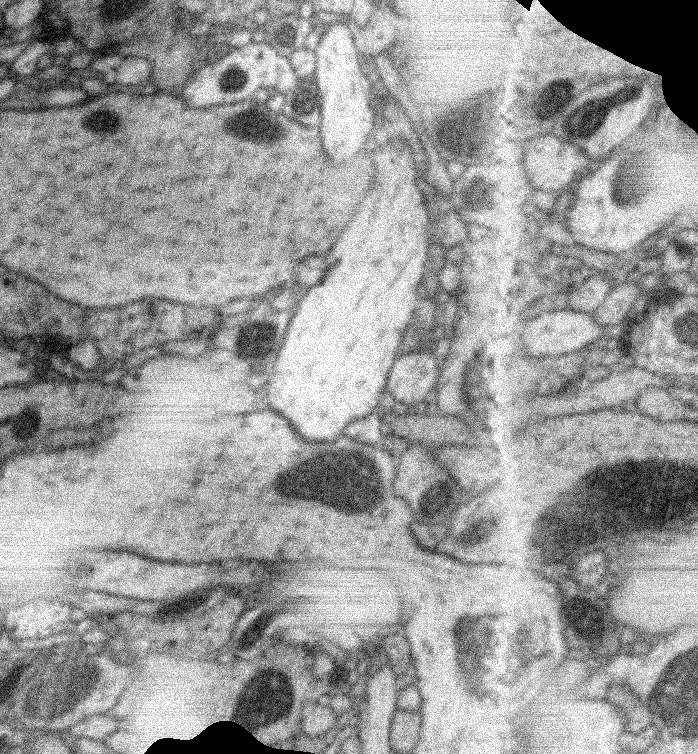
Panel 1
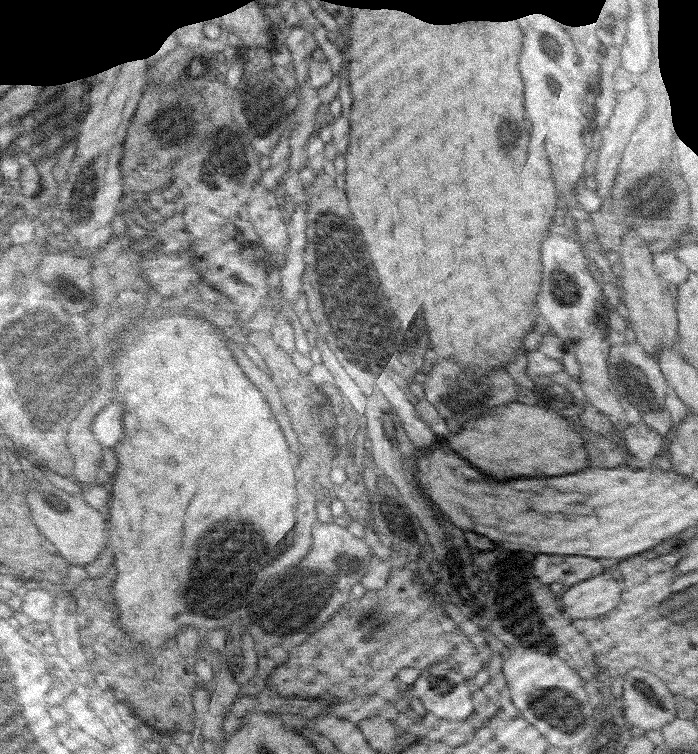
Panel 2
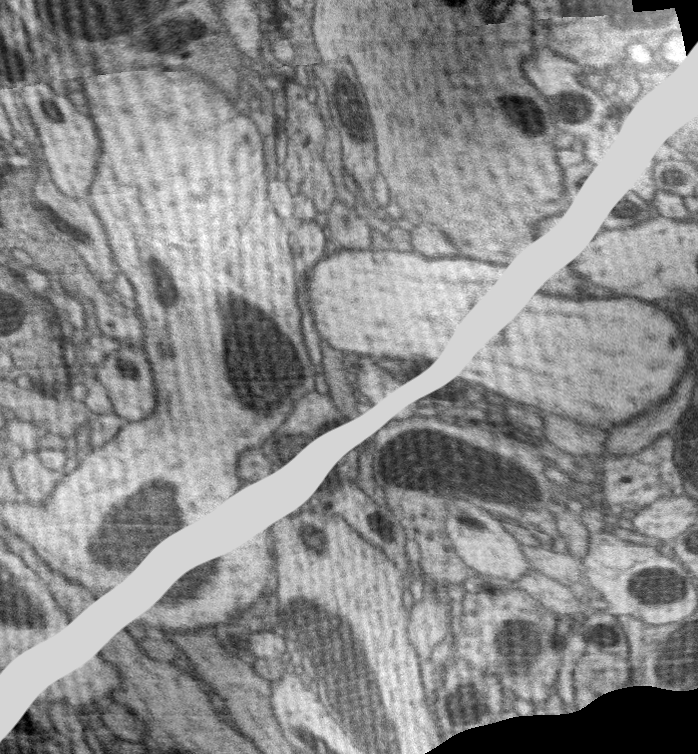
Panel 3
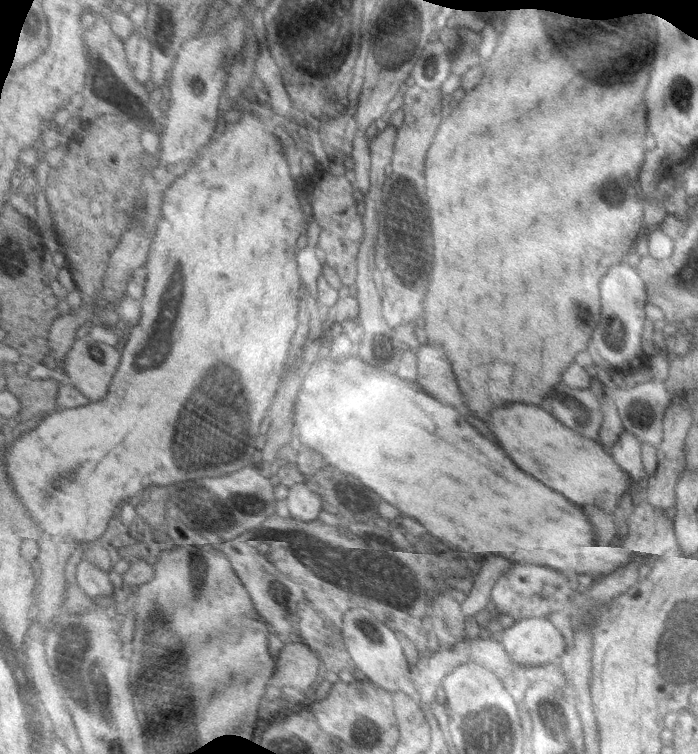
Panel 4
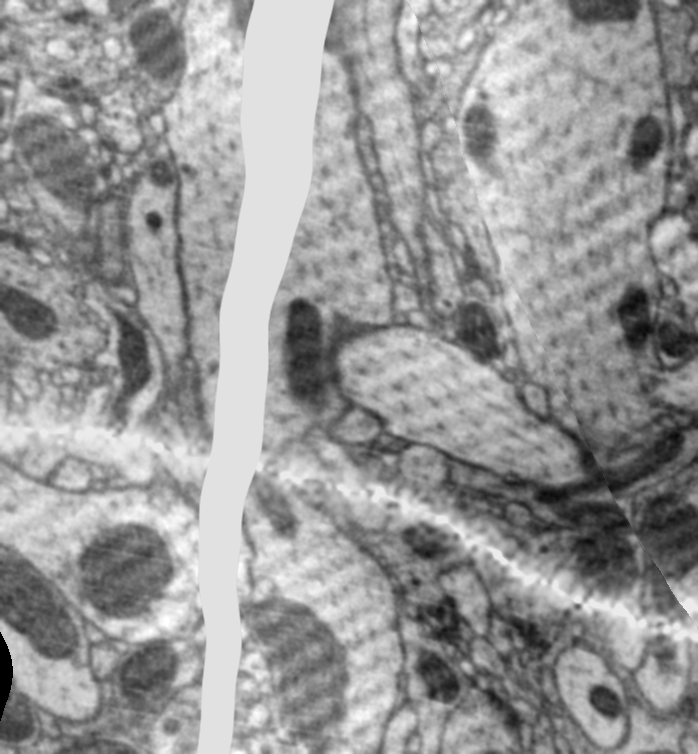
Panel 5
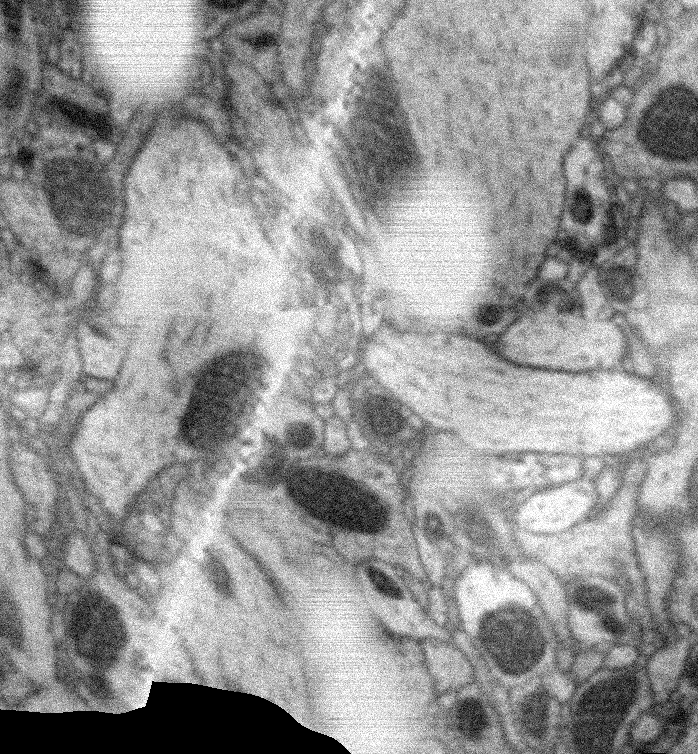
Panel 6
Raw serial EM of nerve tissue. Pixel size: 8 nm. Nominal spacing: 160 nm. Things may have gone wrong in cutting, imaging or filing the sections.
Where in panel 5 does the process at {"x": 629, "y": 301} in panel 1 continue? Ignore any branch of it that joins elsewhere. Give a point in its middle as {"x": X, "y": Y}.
{"x": 482, "y": 654}

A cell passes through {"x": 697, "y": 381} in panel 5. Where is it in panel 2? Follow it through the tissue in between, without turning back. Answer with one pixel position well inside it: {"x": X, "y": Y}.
{"x": 522, "y": 442}

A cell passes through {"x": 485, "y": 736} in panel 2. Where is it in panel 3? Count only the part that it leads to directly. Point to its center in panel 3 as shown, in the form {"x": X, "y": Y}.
{"x": 506, "y": 631}

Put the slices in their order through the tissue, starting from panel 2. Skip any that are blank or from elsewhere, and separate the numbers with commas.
2, 6, 4, 3, 1, 5

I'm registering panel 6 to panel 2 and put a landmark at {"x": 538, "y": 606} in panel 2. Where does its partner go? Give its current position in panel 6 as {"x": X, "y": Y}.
{"x": 500, "y": 511}

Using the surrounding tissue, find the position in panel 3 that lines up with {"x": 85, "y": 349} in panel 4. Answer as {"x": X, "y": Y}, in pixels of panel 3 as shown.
{"x": 107, "y": 360}

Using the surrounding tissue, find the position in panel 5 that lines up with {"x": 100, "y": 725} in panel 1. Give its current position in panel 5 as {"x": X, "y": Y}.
{"x": 9, "y": 184}

